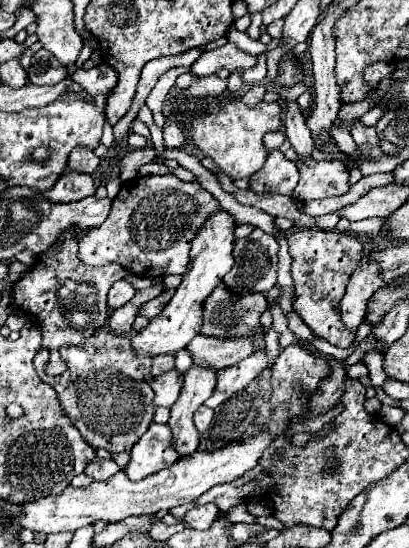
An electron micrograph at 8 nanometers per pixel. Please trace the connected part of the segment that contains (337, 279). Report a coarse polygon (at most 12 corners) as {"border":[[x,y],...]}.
{"border":[[342,232],[290,238],[294,310],[338,348],[342,288],[362,244]]}

